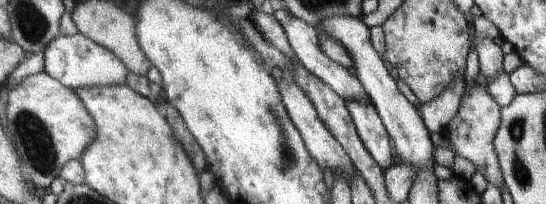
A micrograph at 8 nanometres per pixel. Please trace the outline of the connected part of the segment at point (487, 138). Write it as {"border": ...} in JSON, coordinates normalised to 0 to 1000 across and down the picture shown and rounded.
{"border":[[[881,382],[855,436],[842,495],[837,564],[822,598],[813,632],[813,662],[837,740],[835,760],[852,770],[870,809],[872,833],[888,868],[894,897],[907,917],[921,917],[923,887],[914,784],[903,721],[903,681],[916,613],[918,525],[896,466],[890,407]]]}

